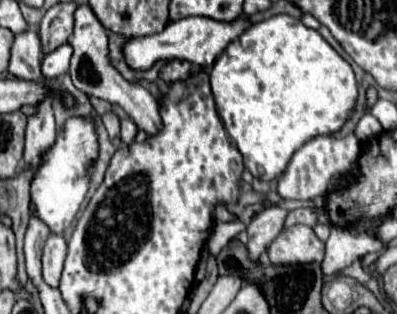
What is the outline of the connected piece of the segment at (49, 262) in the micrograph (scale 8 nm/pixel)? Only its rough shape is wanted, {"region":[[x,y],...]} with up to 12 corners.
{"region":[[50,234],[42,256],[42,278],[58,288],[66,240]]}

